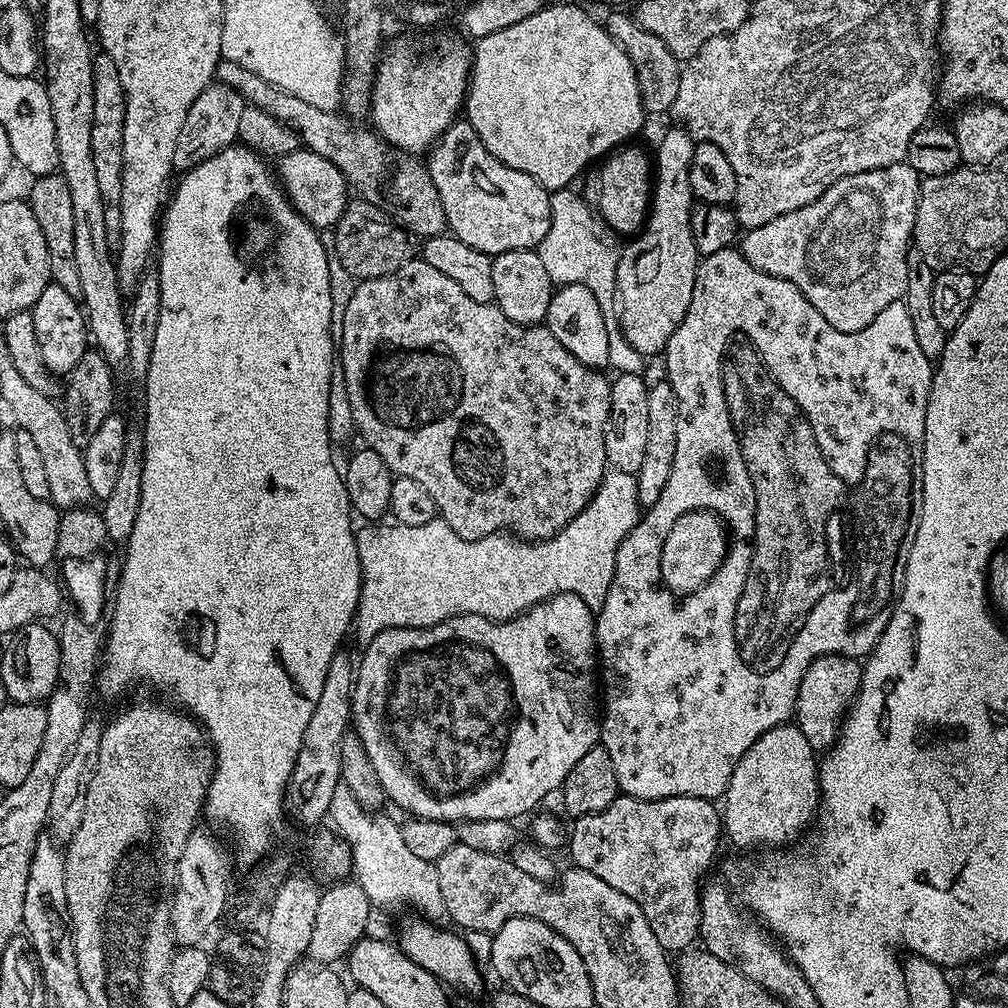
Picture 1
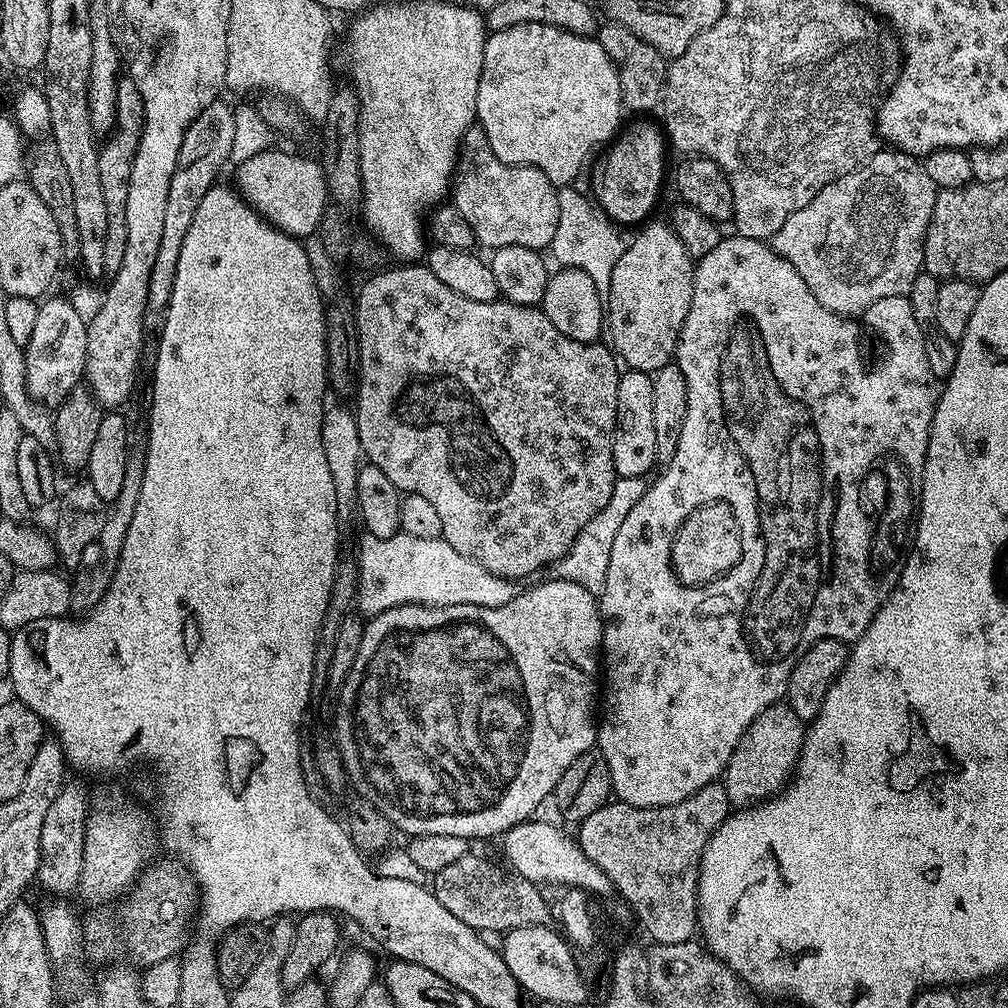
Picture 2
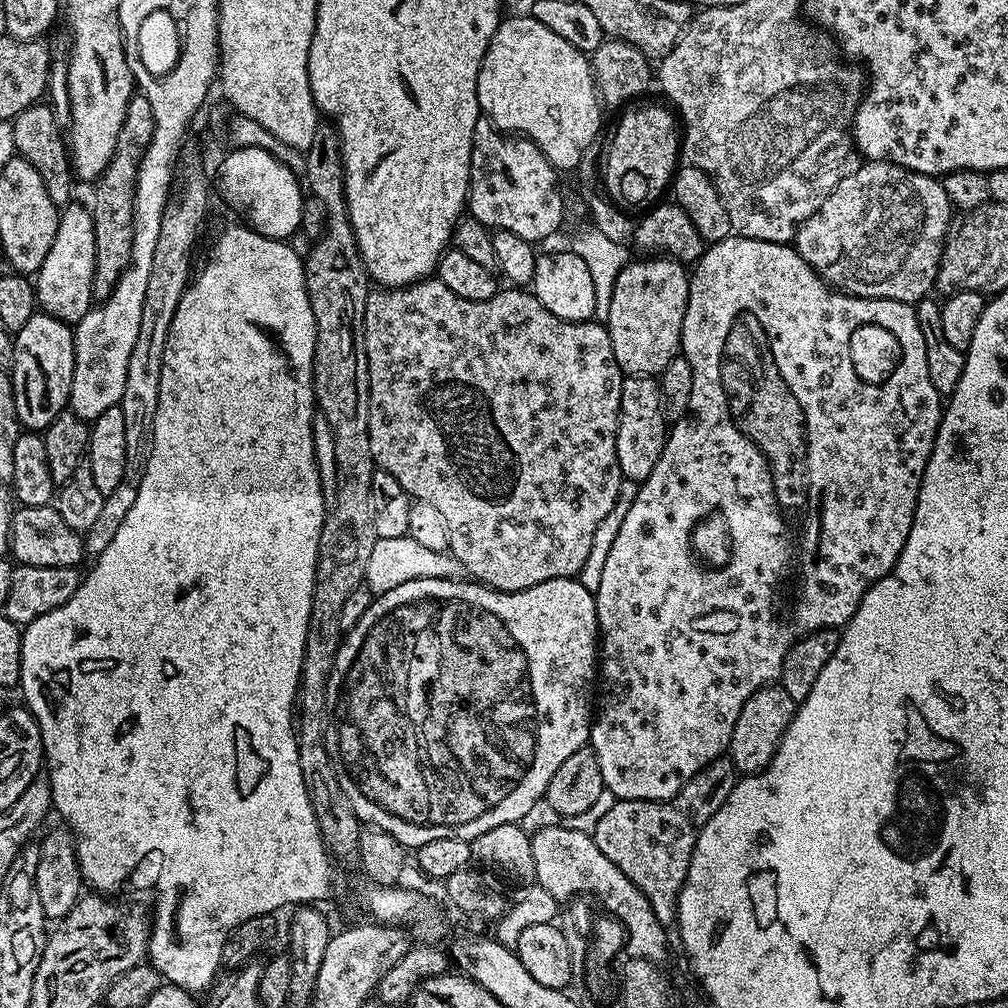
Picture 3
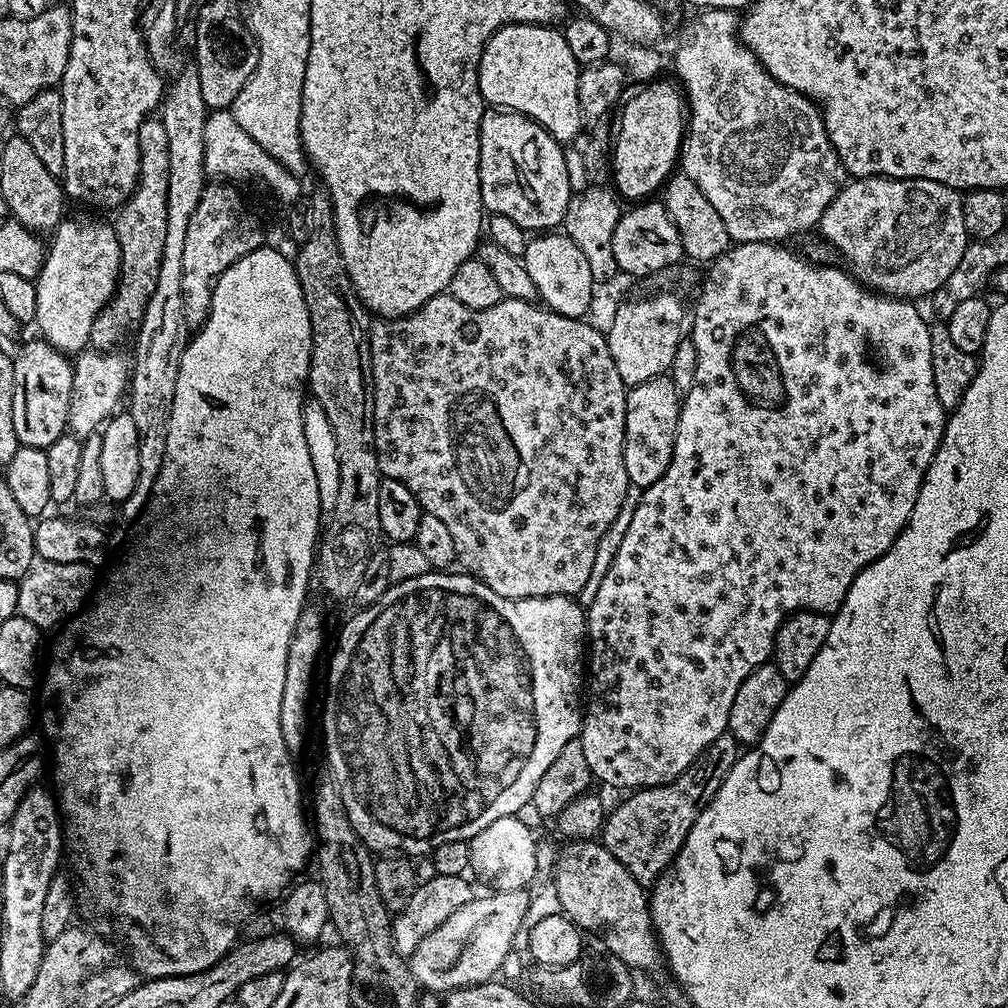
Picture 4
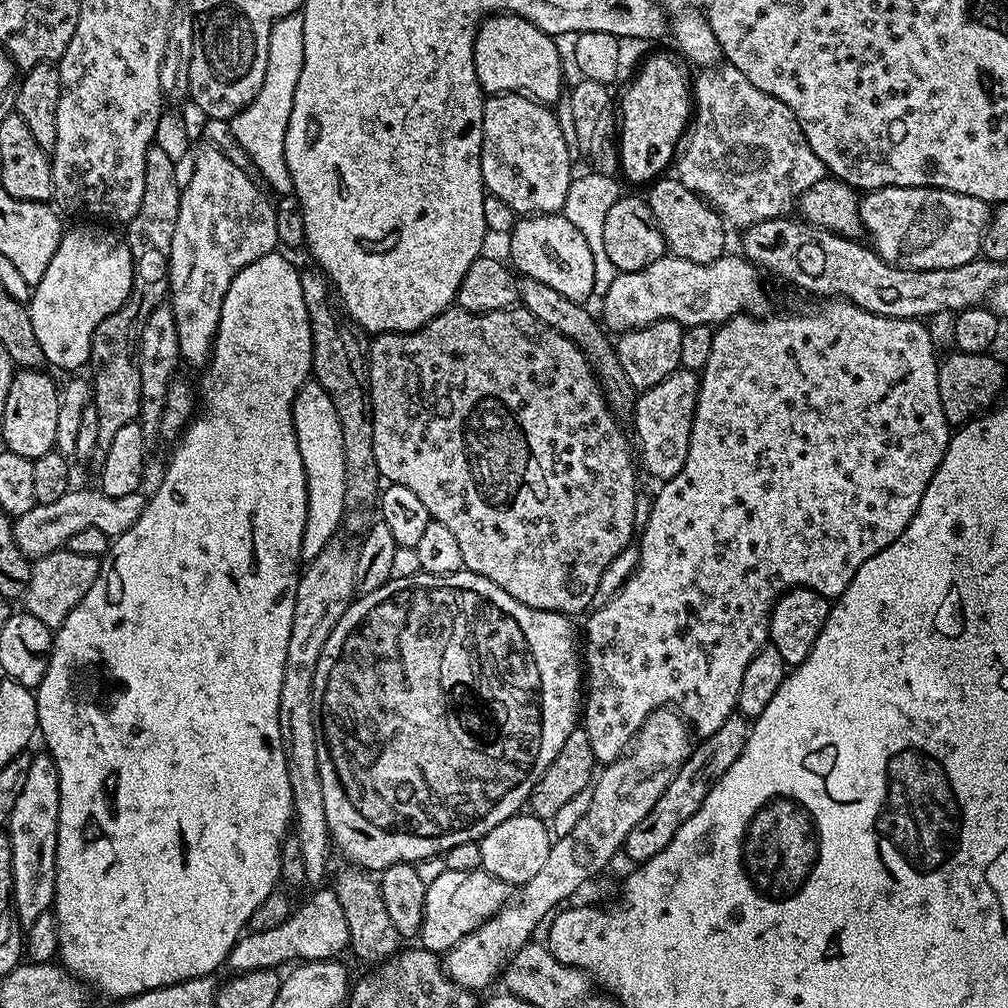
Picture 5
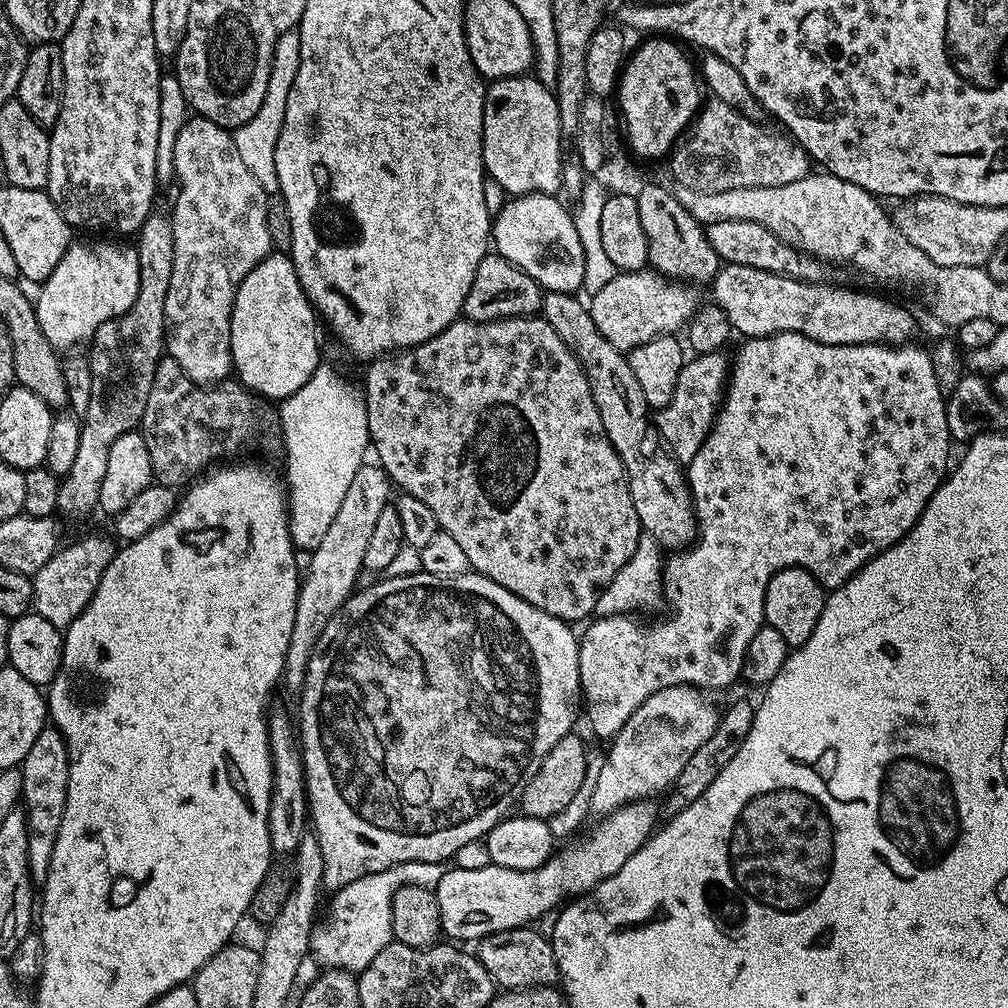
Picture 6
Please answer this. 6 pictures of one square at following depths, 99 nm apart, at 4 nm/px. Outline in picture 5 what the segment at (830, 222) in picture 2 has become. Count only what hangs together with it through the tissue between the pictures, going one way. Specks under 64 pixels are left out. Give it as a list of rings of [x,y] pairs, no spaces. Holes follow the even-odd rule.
[[[873,188],[860,201],[860,222],[871,247],[887,264],[910,270],[946,270],[977,259],[989,215],[986,201],[941,188]]]

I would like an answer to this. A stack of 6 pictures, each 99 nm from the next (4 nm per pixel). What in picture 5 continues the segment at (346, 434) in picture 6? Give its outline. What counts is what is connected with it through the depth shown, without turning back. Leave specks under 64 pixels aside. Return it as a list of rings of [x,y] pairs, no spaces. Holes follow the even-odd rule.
[[[309,382],[296,392],[292,403],[292,421],[298,442],[298,454],[302,454],[302,466],[306,470],[306,490],[308,491],[308,517],[302,534],[300,547],[301,561],[318,558],[328,544],[337,539],[336,531],[344,520],[346,509],[346,458],[342,454],[342,426],[330,394],[322,386]]]

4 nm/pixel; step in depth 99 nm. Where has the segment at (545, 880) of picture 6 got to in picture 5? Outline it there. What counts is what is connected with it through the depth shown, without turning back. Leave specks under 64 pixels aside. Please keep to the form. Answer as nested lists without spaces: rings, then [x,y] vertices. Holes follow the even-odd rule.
[[[447,870],[430,882],[425,890],[425,904],[418,935],[419,947],[427,952],[448,953],[462,938],[482,926],[494,914],[504,909],[510,899],[510,885],[477,870]]]

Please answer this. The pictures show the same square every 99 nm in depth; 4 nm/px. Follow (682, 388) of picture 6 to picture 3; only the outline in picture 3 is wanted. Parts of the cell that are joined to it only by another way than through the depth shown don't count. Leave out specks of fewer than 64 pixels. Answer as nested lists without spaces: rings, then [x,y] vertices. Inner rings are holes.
[[[628,376],[622,386],[620,425],[616,431],[616,449],[620,475],[628,482],[642,482],[658,466],[658,458],[666,439],[666,413],[660,395],[660,385],[655,379]]]

